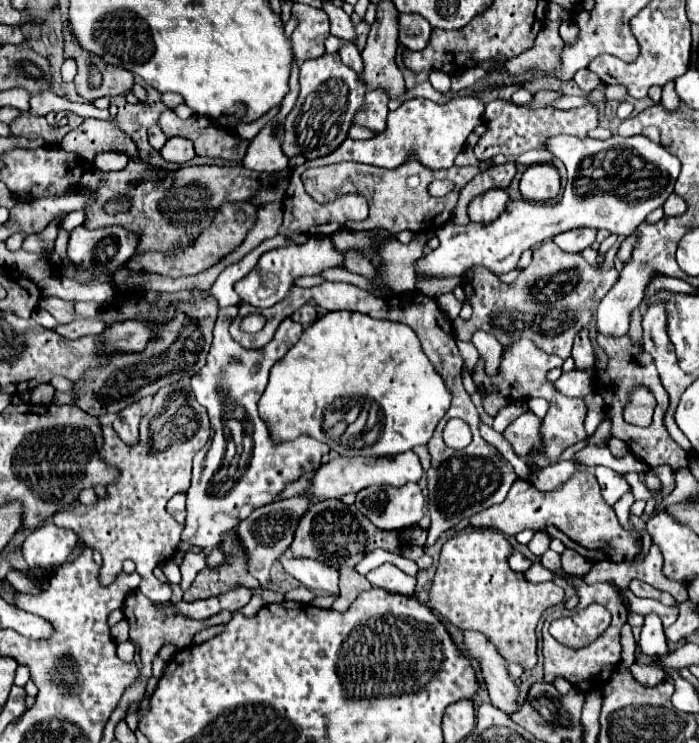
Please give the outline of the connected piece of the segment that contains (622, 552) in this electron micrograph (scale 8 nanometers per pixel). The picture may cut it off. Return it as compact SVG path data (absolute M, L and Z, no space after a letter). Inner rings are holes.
M593 469L577 471L563 487L549 493L537 491L527 479L517 479L505 501L473 515L471 525L475 529L499 529L505 537L516 536L525 527L531 527L535 531L547 531L553 537L555 525L561 531L565 545L575 549L589 561L629 561L635 557L635 553L641 551L641 533L629 533L619 525L615 511L603 501L599 493L599 483L595 479Z

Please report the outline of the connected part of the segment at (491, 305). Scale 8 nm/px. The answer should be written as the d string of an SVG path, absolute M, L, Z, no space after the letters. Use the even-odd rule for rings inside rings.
M545 241L533 251L533 261L527 269L519 273L513 283L501 283L497 275L483 267L473 269L473 297L471 297L471 271L463 275L463 289L473 305L471 319L455 319L453 333L457 341L471 341L475 331L491 333L503 349L519 337L527 337L539 345L545 353L559 357L571 355L571 345L575 333L589 323L593 311L593 301L599 301L611 285L619 279L619 271L611 269L603 275L595 267L585 263L581 253L569 253L559 249L553 241Z

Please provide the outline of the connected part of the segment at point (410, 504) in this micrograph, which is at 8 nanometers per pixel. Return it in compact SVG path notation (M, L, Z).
M407 483L399 489L387 485L373 485L357 493L355 507L379 529L395 531L421 521L423 493L417 483Z

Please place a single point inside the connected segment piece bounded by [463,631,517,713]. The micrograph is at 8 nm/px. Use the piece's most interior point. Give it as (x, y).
(502, 690)

